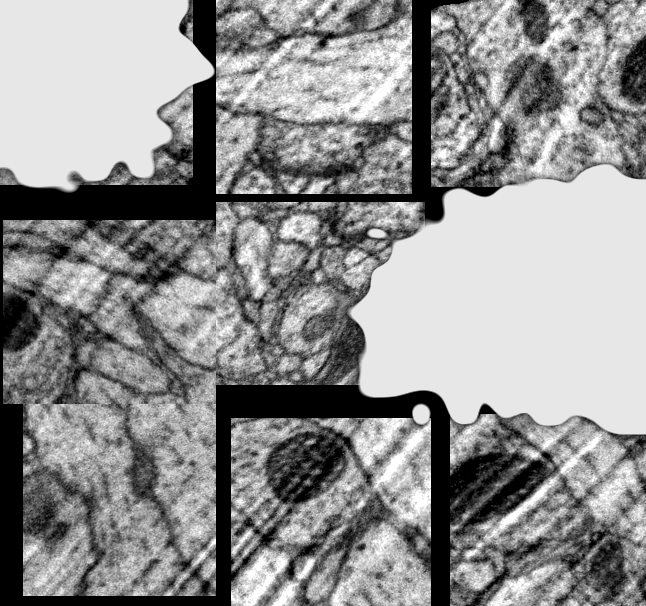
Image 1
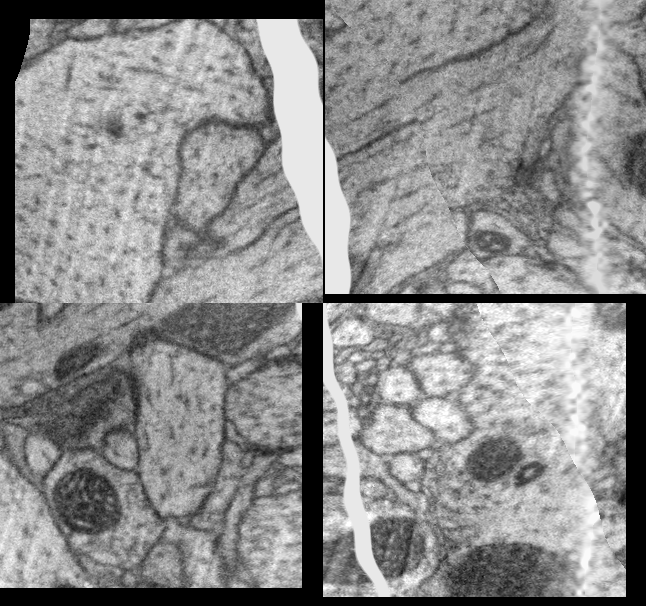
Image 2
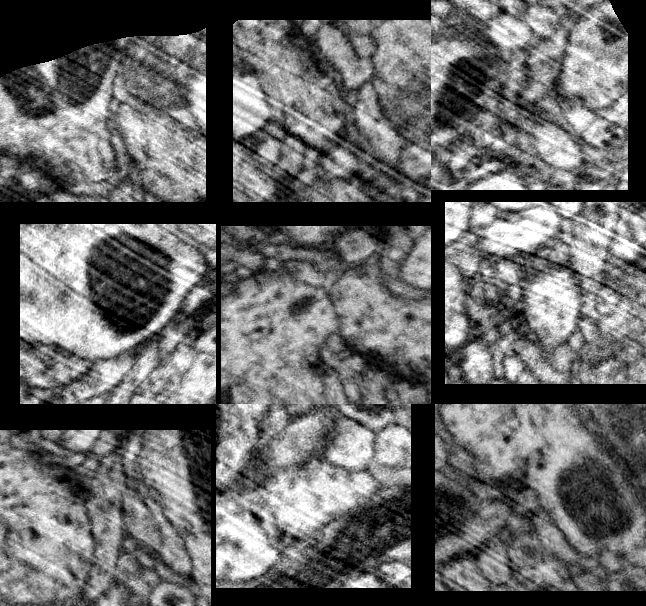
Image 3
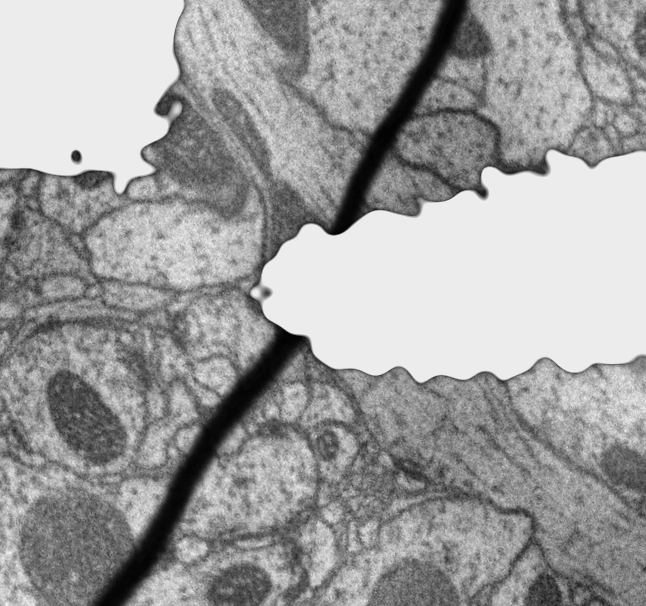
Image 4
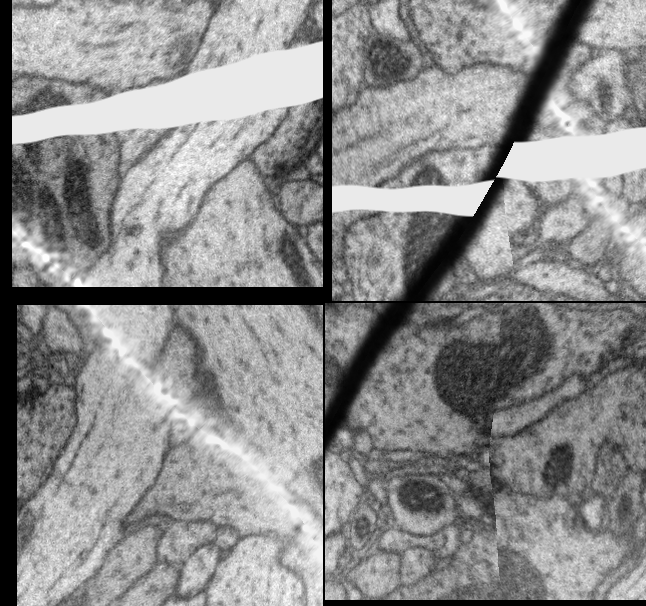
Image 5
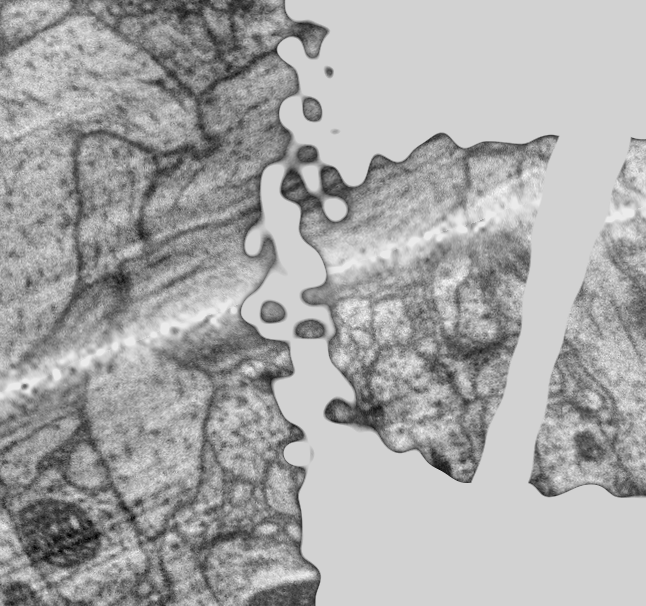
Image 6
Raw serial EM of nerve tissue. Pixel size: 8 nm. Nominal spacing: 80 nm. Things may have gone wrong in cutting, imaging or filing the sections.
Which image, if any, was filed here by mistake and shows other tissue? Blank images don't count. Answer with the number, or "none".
3

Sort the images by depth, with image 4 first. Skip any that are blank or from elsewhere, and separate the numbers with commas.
4, 2, 6, 1, 5

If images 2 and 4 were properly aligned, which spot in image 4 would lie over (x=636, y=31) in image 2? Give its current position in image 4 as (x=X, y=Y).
(x=542, y=572)

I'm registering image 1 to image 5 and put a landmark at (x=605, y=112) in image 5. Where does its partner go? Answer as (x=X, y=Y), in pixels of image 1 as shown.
(x=382, y=255)

